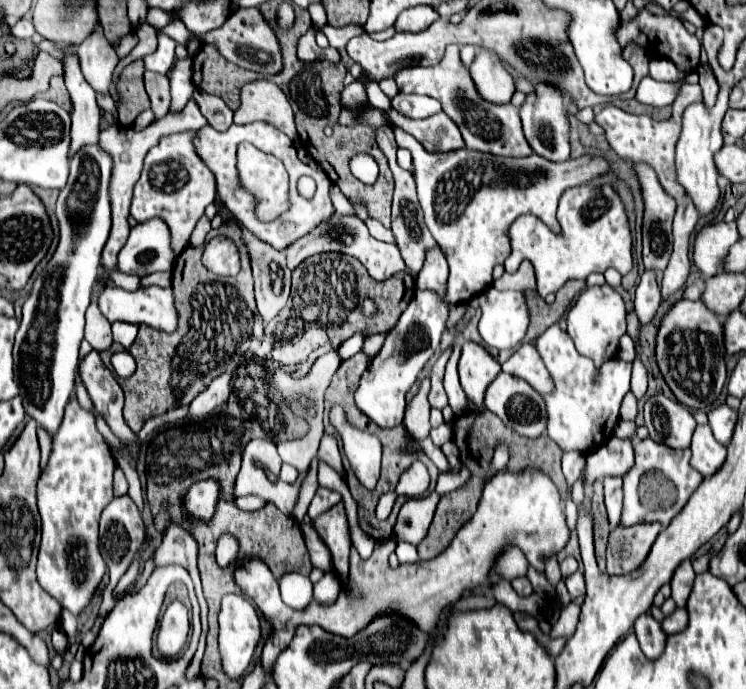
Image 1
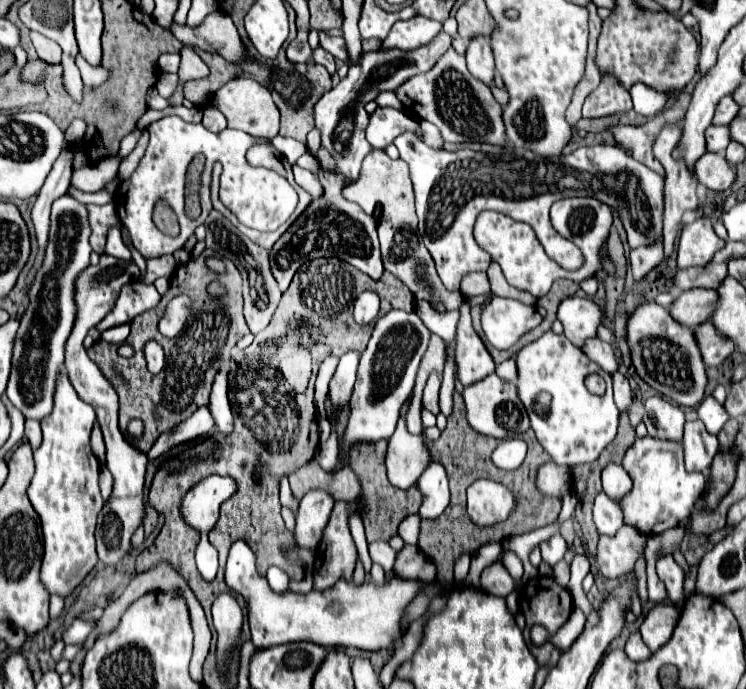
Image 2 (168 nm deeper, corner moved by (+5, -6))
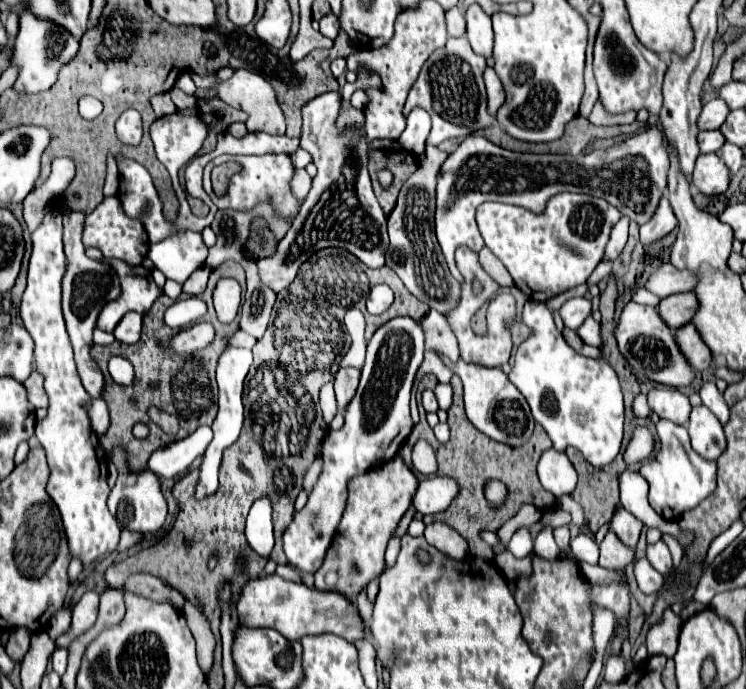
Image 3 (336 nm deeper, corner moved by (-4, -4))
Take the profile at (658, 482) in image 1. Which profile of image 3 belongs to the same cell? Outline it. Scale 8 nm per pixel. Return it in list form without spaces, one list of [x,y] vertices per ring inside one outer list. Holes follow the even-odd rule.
[[[660,420],[656,424],[658,428],[658,436],[660,436],[660,450],[642,464],[640,474],[646,478],[650,492],[648,492],[648,502],[650,506],[668,522],[676,522],[682,512],[696,508],[708,494],[712,494],[712,490],[716,490],[716,462],[714,460],[706,460],[698,456],[698,468],[694,466],[694,462],[690,460],[688,454],[696,454],[690,450],[688,440],[686,440],[686,428],[668,422],[668,420]]]

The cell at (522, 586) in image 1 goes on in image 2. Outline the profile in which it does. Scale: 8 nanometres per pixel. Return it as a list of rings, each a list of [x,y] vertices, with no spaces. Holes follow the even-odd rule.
[[[491,564],[481,574],[481,588],[495,596],[509,596],[515,590],[515,580],[509,576],[509,572],[501,564]]]

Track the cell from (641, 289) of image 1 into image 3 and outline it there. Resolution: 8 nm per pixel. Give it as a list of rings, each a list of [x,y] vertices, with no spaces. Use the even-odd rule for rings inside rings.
[[[664,194],[660,198],[660,206],[656,208],[656,214],[644,226],[640,226],[640,242],[648,246],[654,240],[664,238],[674,228],[676,228],[676,216],[674,216],[672,206],[670,206],[670,202],[668,202],[668,198]]]

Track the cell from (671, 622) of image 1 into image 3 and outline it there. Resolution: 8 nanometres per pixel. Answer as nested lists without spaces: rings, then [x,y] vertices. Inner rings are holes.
[[[670,608],[664,610],[664,616],[658,624],[654,624],[648,632],[646,638],[646,646],[648,646],[648,654],[664,654],[664,656],[674,656],[676,654],[676,646],[678,646],[678,634],[682,628],[682,620],[678,614],[674,614]]]

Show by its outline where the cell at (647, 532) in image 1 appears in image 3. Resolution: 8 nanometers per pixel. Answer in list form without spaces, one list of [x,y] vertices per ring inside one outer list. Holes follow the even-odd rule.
[[[612,530],[600,542],[600,566],[608,570],[624,570],[634,560],[634,548],[628,550]]]

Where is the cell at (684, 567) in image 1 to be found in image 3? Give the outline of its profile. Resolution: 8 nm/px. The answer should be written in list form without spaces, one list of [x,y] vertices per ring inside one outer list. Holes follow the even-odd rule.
[[[662,540],[646,546],[646,558],[660,574],[668,574],[672,570],[672,556],[670,556],[668,546]]]

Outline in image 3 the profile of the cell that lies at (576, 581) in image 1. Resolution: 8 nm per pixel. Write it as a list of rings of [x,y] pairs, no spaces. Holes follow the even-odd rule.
[[[584,530],[578,532],[578,534],[570,540],[570,548],[572,548],[572,554],[574,554],[580,562],[588,562],[588,564],[596,564],[596,562],[598,562],[598,544],[596,544],[594,538],[588,536]]]

